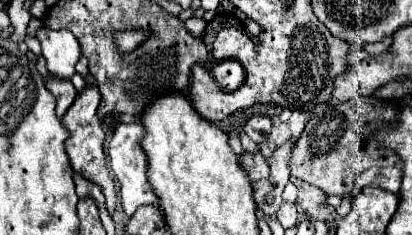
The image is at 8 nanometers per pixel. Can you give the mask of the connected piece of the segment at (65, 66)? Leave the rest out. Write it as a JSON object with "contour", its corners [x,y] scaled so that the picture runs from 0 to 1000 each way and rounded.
{"contour":[[[104,115],[90,132],[90,166],[104,200],[104,243],[124,319],[143,336],[172,336],[187,302],[182,277],[197,243],[197,191],[167,132],[129,132]]]}

